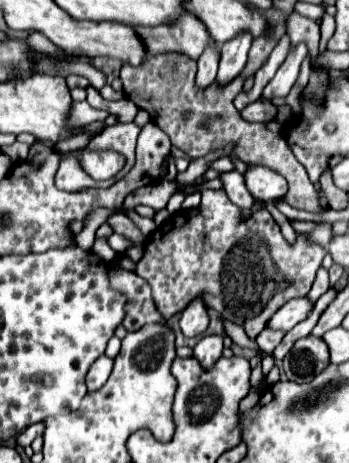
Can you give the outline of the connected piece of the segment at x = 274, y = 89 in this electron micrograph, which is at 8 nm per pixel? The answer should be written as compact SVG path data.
M306 44L294 46L294 48L290 50L290 54L286 56L284 64L278 68L276 76L266 84L262 96L268 98L268 100L272 100L272 98L276 98L276 96L288 96L290 88L294 86L294 82L296 82L296 78L298 78L298 74L300 74L300 64L302 64L302 60L306 58L306 54L308 54Z

